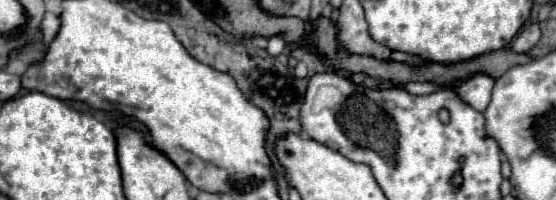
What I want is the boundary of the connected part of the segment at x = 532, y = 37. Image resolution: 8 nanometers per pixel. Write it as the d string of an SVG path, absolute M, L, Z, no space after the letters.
M530 23L516 35L512 49L516 53L528 53L538 43L538 39L540 39L540 27L538 27L538 23Z

